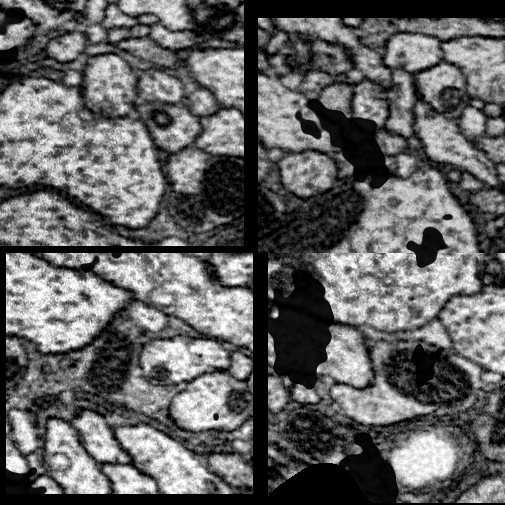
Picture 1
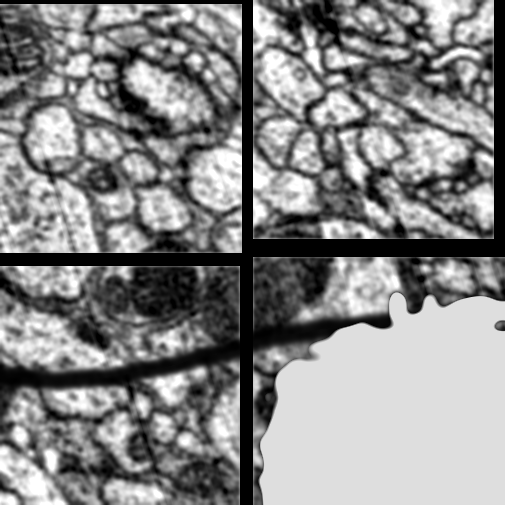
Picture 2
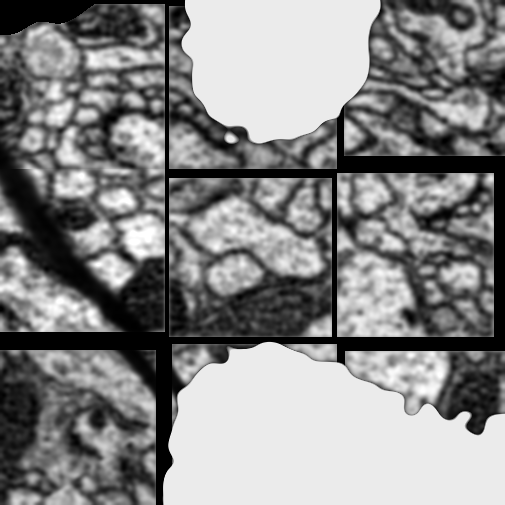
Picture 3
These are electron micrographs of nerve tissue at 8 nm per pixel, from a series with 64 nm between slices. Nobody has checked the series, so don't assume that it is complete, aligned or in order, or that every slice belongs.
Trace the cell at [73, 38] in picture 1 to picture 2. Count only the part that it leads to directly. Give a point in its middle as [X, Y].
[53, 85]

